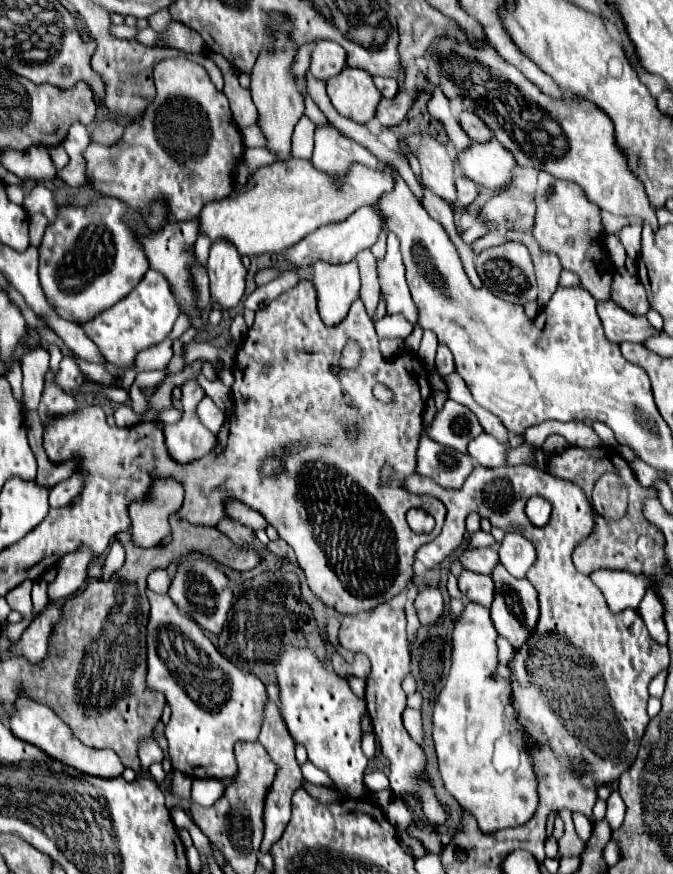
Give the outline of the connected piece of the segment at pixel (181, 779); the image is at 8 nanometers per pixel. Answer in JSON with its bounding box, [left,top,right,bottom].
[171,772,191,798]

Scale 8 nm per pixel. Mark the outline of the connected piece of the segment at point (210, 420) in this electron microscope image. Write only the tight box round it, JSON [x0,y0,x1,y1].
[197,396,225,435]

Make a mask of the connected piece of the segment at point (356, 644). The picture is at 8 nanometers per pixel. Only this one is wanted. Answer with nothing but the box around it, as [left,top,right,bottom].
[339,604,446,824]

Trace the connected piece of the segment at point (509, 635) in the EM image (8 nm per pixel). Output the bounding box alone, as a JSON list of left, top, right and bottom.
[491,562,539,648]

